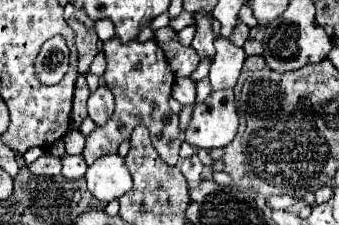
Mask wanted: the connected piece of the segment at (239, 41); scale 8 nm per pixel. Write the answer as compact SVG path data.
M238 24L236 28L234 28L234 34L230 36L230 40L236 44L236 46L244 46L244 42L246 42L246 38L248 38L248 32L250 32L250 28L246 26L246 24Z

